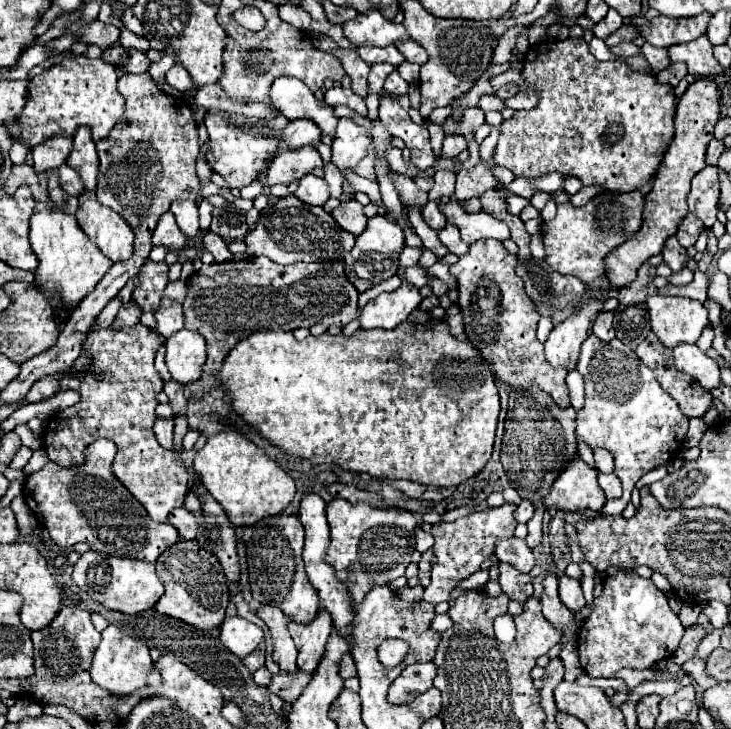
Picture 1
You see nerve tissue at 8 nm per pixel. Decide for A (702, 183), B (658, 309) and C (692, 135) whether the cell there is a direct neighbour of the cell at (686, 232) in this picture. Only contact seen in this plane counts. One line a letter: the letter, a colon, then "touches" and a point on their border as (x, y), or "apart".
A: touches (697, 217)
B: apart
C: touches (679, 223)

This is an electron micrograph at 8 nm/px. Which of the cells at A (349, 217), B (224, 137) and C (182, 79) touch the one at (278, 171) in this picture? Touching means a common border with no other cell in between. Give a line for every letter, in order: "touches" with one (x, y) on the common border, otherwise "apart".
A: apart
B: touches (274, 154)
C: apart

